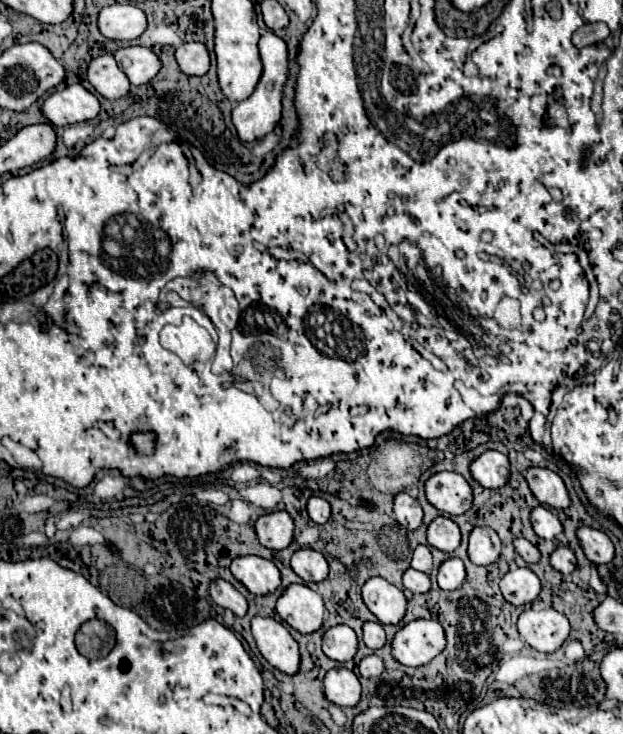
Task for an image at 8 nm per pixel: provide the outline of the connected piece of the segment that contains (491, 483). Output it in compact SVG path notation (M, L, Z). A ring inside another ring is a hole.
M488 450L482 456L478 456L472 466L472 476L476 482L480 482L484 488L502 488L510 482L510 460L506 454Z

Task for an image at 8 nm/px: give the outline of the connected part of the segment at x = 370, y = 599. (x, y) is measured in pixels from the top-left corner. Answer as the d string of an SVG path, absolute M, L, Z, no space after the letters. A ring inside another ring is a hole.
M370 578L362 586L362 600L382 624L398 624L406 614L406 596L384 578Z

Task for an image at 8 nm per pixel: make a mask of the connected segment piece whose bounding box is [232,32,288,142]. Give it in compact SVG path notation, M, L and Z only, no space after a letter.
M274 32L262 34L258 46L260 46L260 58L264 64L264 74L262 74L254 94L250 98L242 100L232 110L232 122L234 122L242 142L254 142L258 138L264 138L282 120L282 90L284 90L284 84L288 80L288 46Z

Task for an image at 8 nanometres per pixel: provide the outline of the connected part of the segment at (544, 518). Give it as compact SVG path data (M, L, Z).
M544 506L534 508L530 520L532 520L534 532L544 540L554 540L554 538L558 538L558 534L564 532L562 522L550 510L546 510Z

